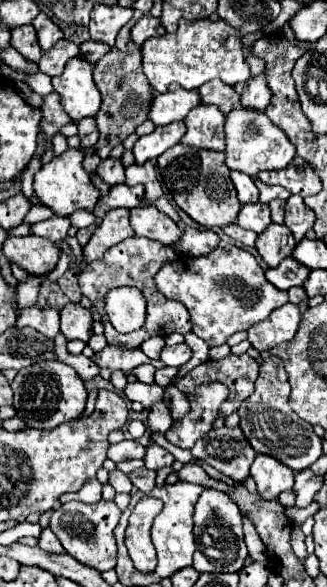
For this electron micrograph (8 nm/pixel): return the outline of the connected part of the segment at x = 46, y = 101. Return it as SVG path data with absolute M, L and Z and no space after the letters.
M53 92L53 94L49 94L49 96L43 98L41 110L43 110L41 128L43 128L45 134L47 134L47 148L51 148L51 140L49 140L49 138L51 138L55 132L59 132L59 128L63 128L65 124L69 124L71 118L69 118L69 116L63 112L63 108L59 106L59 96L57 96L57 92Z

